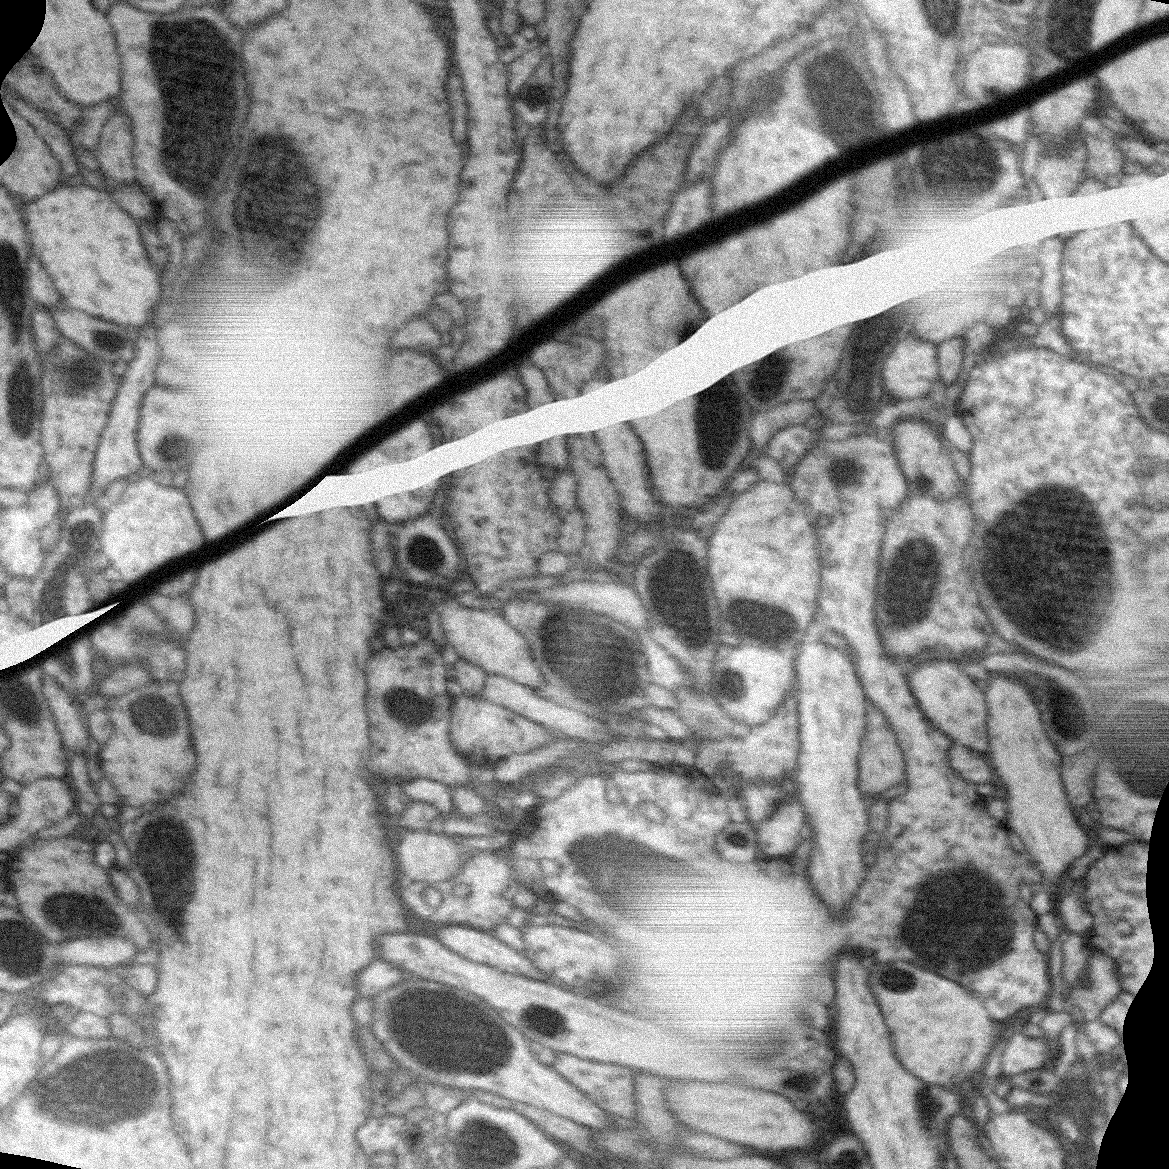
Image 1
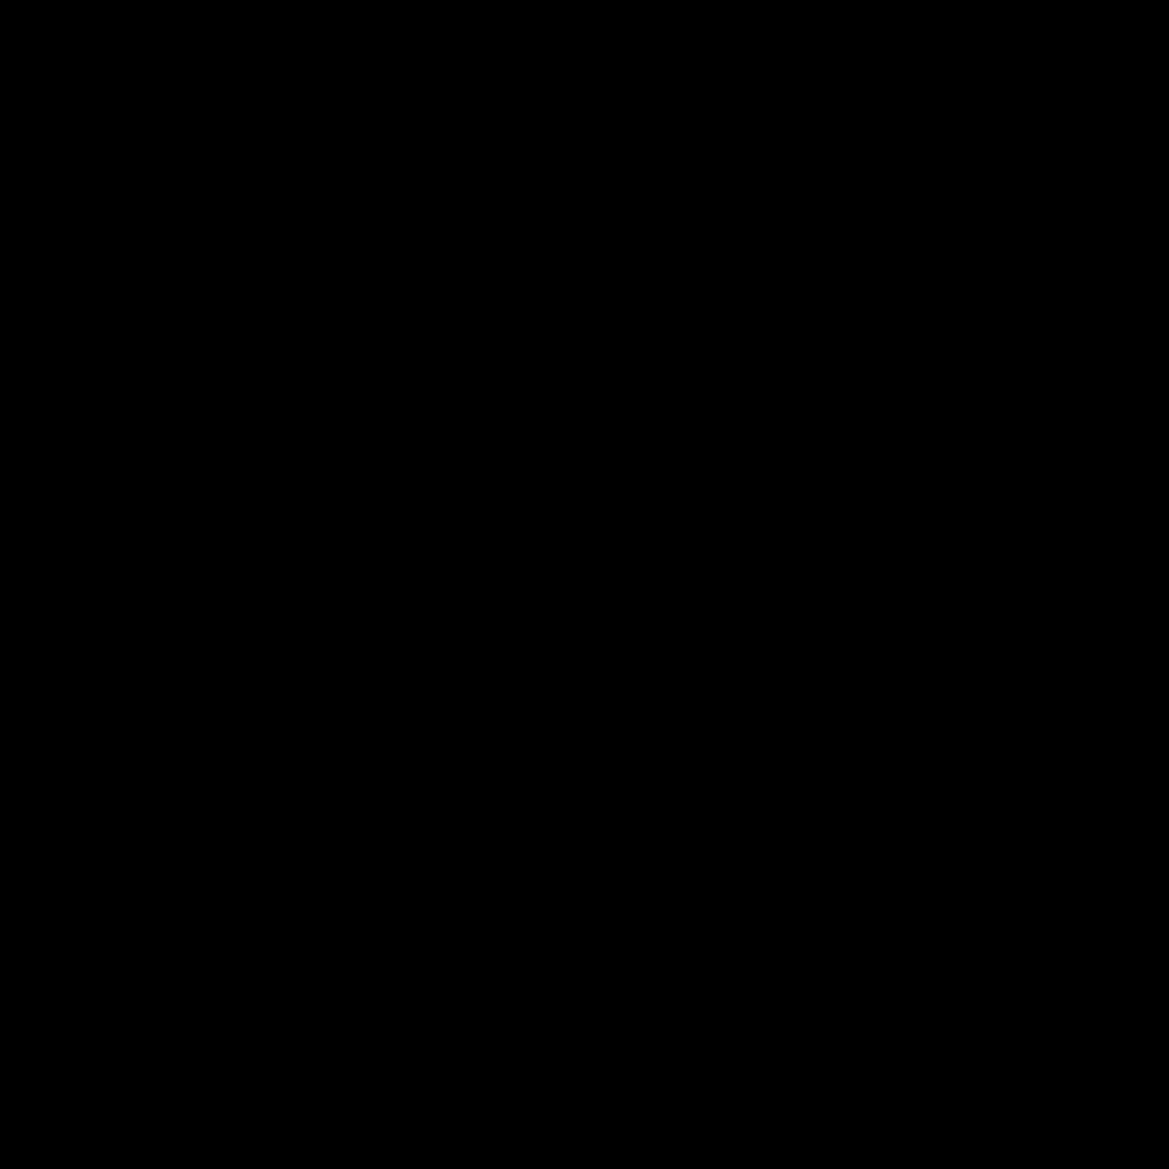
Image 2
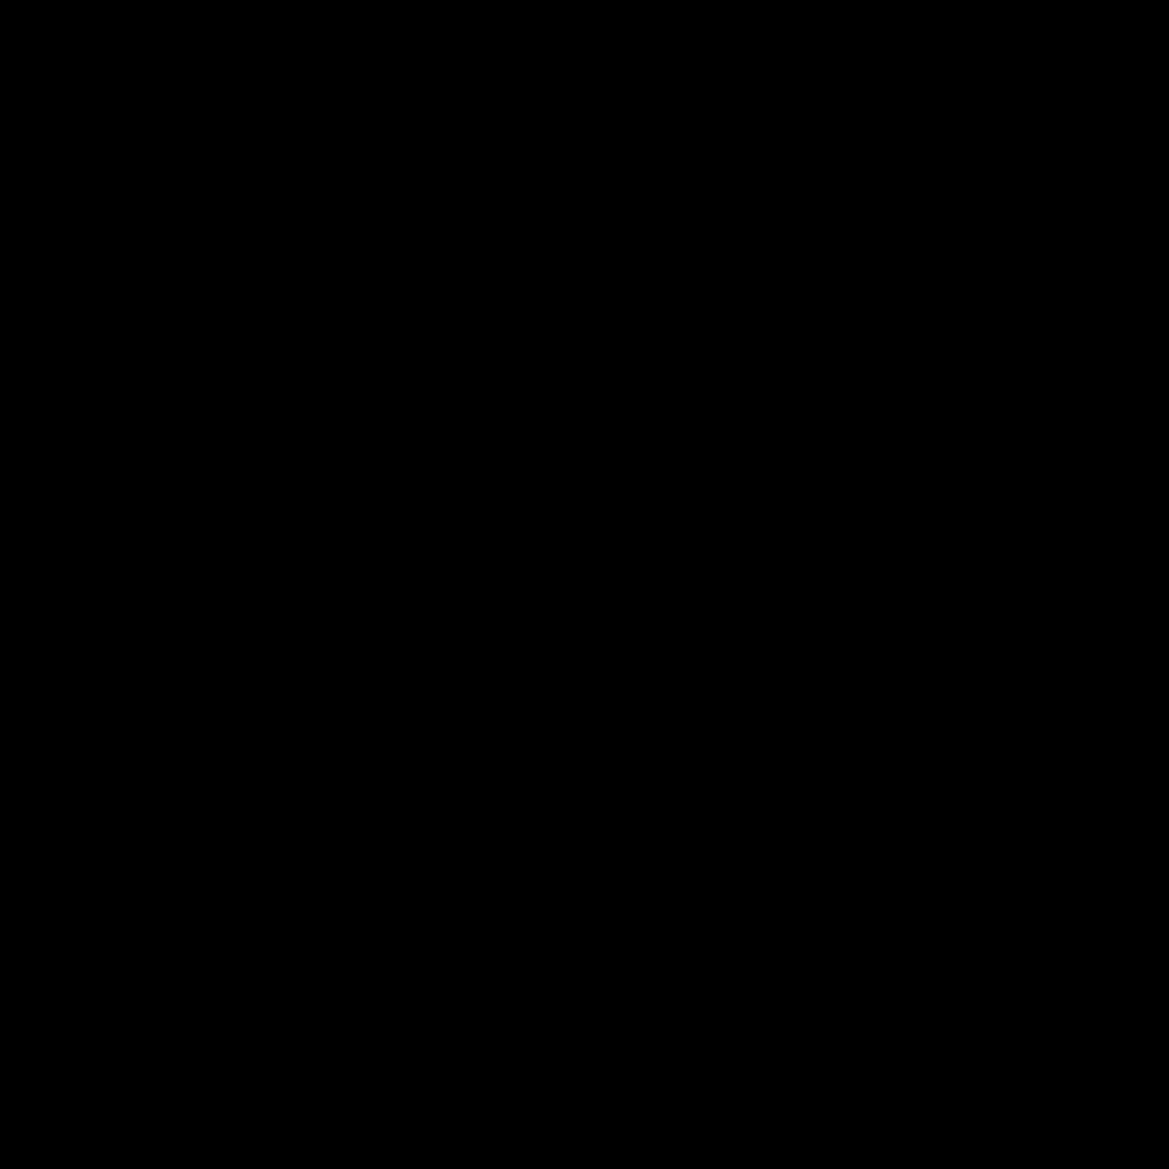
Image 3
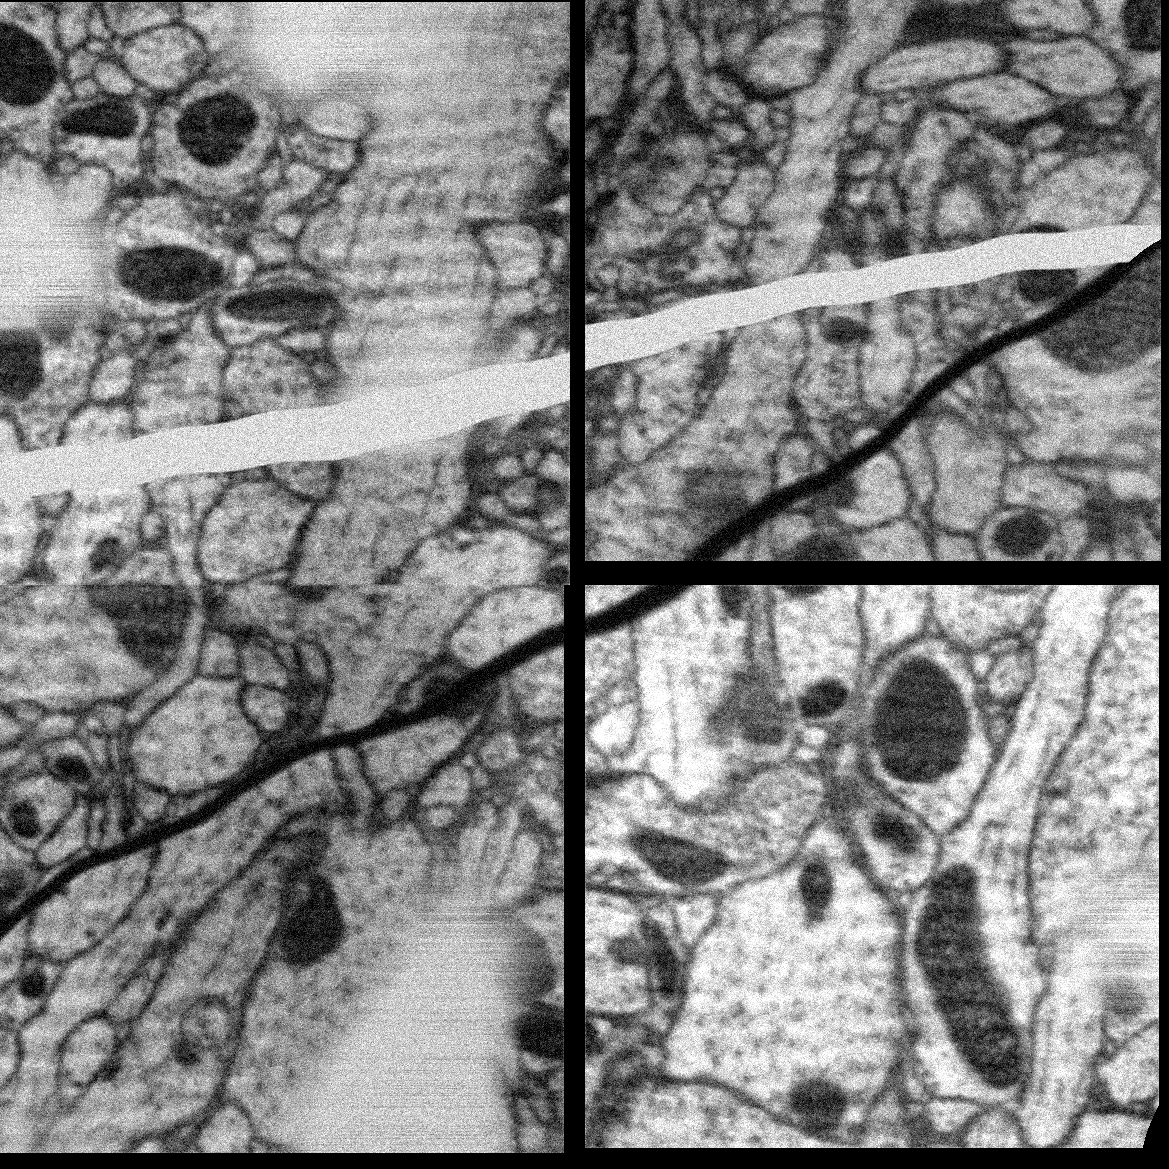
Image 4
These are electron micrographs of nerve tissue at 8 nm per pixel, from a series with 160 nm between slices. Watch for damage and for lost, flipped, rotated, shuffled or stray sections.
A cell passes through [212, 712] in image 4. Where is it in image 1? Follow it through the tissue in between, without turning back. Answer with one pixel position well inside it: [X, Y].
[92, 250]

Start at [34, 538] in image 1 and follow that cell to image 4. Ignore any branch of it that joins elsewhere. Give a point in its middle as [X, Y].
[115, 374]

